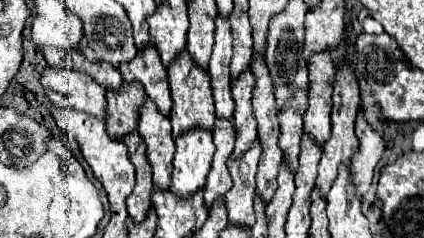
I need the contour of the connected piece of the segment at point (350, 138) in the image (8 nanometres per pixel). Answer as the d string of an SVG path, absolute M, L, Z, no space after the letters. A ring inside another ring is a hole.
M343 64L341 70L337 72L335 78L335 88L333 88L333 114L331 114L331 138L329 142L325 142L323 146L323 154L321 154L321 162L319 162L319 178L317 178L317 190L321 194L321 198L327 196L327 192L331 190L335 178L337 178L337 170L341 164L349 164L353 154L357 152L359 144L357 144L357 136L355 136L355 118L357 118L357 110L359 110L359 86L357 80L353 76L353 72Z

